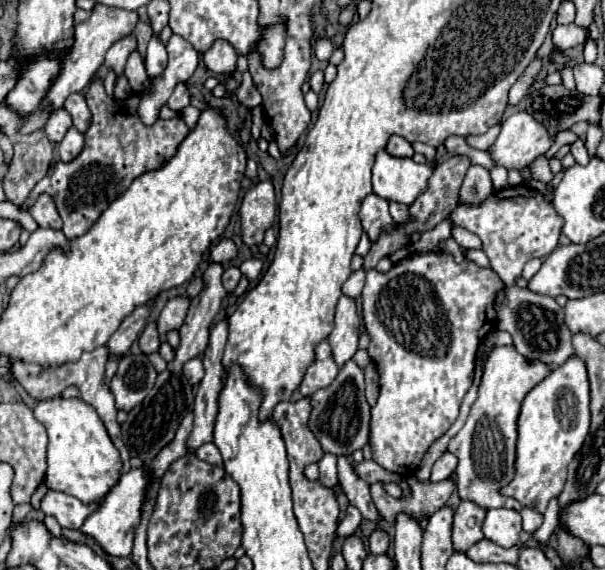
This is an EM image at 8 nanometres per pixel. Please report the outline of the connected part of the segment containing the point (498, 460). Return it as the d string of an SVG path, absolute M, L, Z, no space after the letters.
M497 346L489 360L485 362L485 372L479 384L479 396L471 406L469 418L461 432L449 440L447 450L459 458L457 464L457 492L461 500L471 500L477 506L491 508L511 508L521 510L523 506L515 498L501 494L515 474L515 440L517 440L517 418L521 402L527 392L531 392L551 368L541 362L525 360L513 346Z

